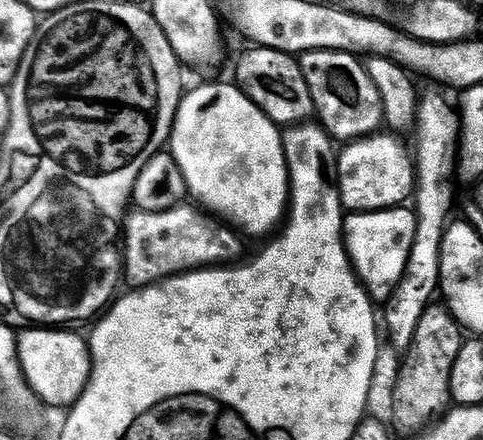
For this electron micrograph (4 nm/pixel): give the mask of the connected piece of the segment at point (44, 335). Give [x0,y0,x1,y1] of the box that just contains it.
[16,328,92,408]

